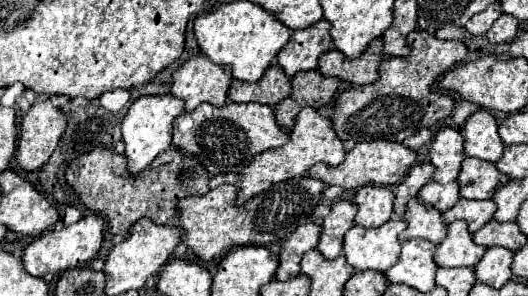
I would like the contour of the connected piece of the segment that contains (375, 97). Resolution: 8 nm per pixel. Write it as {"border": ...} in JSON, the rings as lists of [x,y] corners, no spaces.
{"border":[[[411,31],[407,35],[407,43],[411,45],[411,55],[385,59],[379,67],[379,79],[375,83],[351,87],[339,95],[333,113],[333,127],[343,141],[403,141],[415,135],[419,129],[433,129],[439,121],[453,115],[455,99],[439,91],[437,81],[443,77],[443,73],[467,57],[467,45],[437,39],[429,31]]]}

